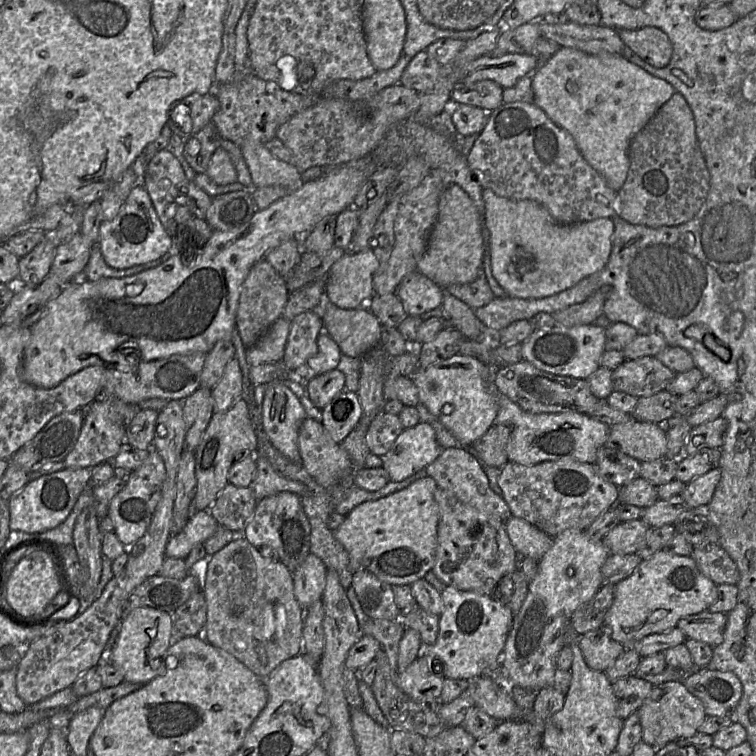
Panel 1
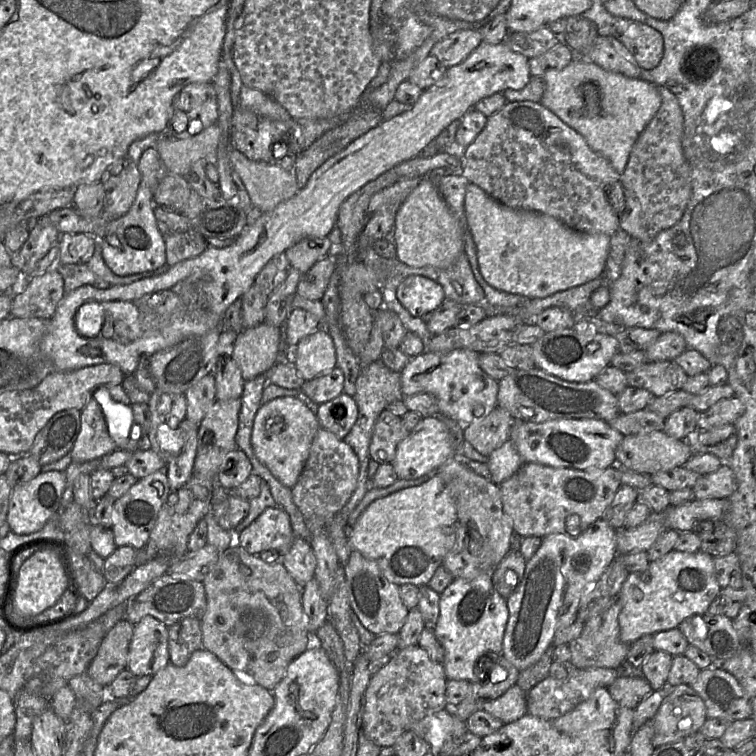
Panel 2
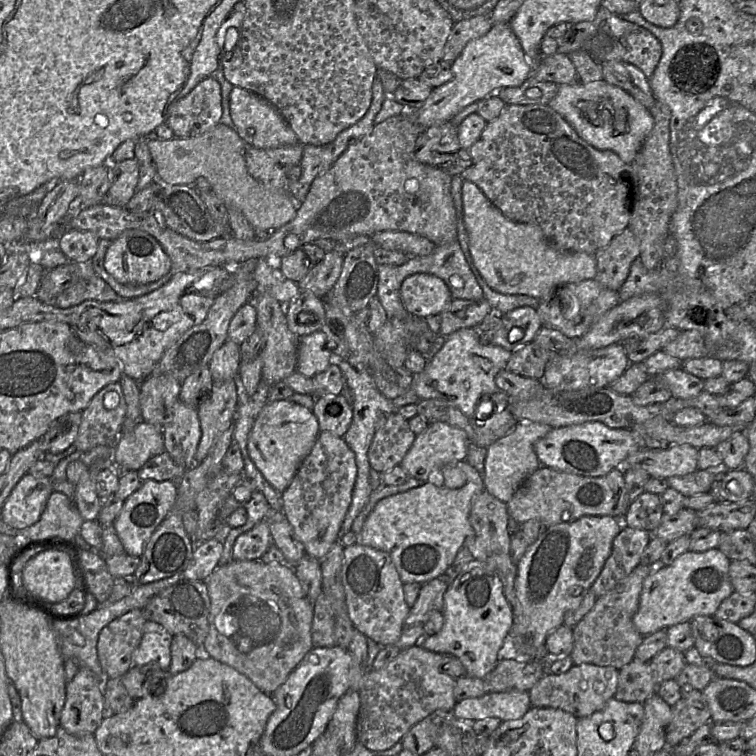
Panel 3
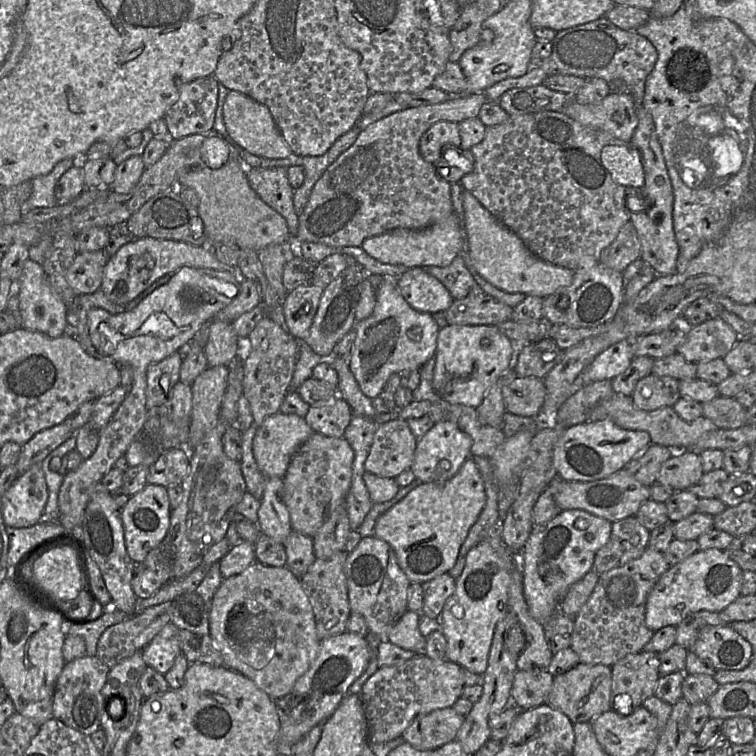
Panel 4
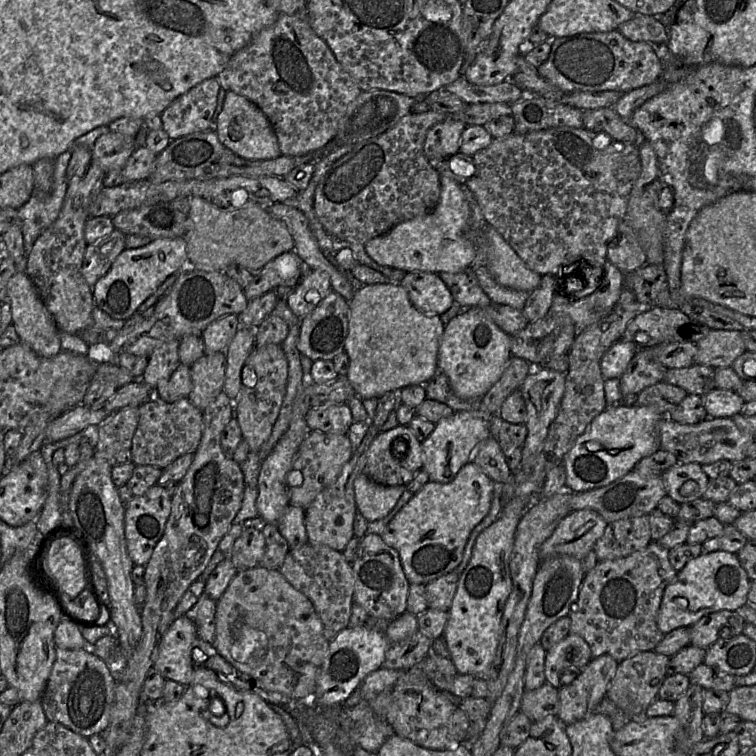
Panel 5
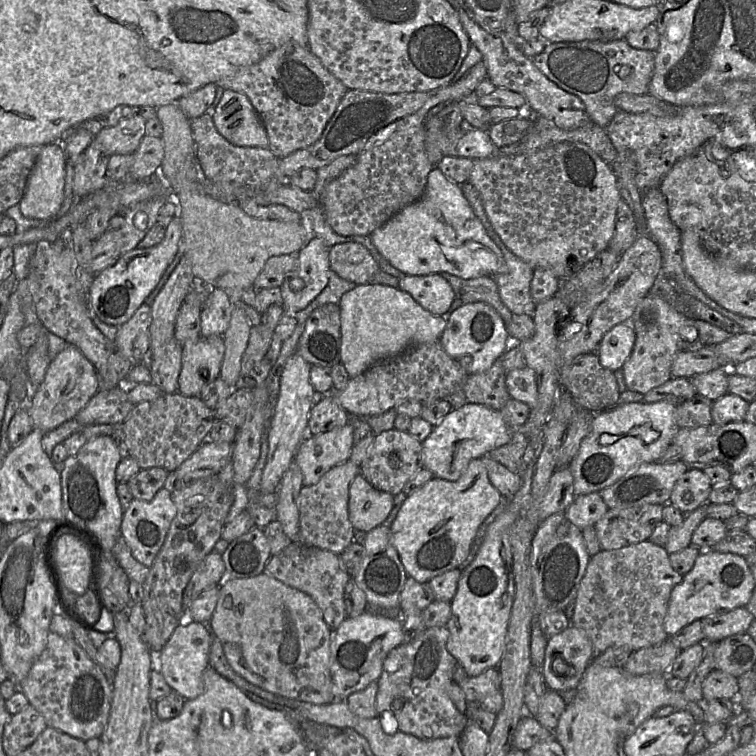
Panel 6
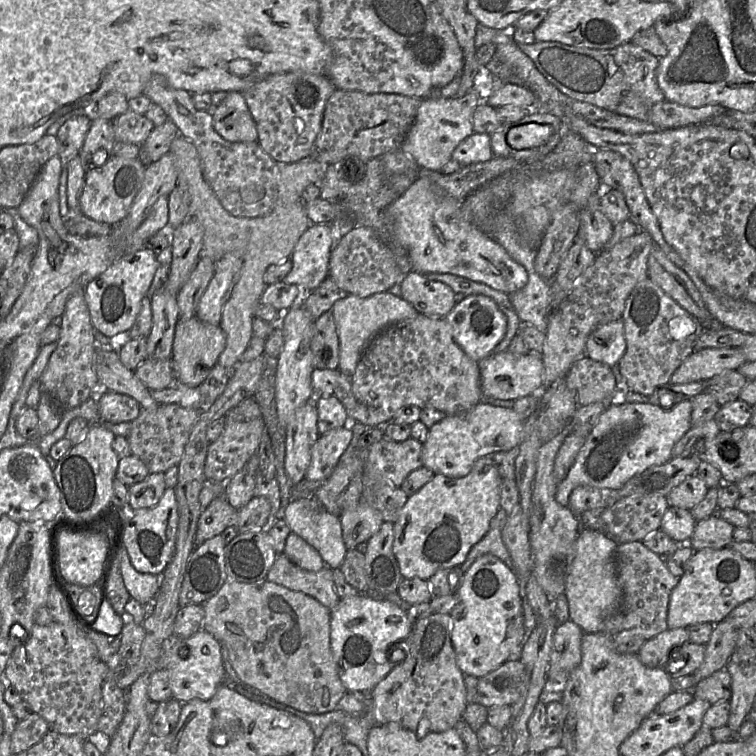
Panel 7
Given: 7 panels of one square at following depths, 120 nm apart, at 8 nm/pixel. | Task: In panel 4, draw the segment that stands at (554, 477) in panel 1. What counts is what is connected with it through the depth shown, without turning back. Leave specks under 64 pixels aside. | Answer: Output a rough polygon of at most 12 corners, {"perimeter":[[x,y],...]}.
{"perimeter":[[624,470],[596,481],[549,485],[560,511],[583,510],[611,523],[650,499]]}

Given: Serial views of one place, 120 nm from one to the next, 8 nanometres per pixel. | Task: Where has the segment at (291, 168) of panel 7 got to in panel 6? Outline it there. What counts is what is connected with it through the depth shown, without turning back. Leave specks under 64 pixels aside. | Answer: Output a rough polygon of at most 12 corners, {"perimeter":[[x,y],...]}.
{"perimeter":[[159,106],[160,177],[178,251],[232,305],[220,377],[234,389],[251,330],[243,292],[315,235],[205,194],[190,120]]}

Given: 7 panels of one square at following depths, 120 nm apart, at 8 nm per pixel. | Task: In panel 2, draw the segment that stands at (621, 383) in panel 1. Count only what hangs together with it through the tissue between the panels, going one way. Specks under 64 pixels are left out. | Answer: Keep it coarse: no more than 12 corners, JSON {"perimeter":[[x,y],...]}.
{"perimeter":[[672,361],[626,372],[629,387],[654,397],[681,390],[688,375]]}

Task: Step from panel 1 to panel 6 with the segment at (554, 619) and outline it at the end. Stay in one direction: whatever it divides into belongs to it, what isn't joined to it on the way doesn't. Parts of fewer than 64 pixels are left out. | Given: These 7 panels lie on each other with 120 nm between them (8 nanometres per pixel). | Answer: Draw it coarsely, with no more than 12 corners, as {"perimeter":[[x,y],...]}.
{"perimeter":[[601,495],[576,496],[566,519],[580,530],[608,511]]}

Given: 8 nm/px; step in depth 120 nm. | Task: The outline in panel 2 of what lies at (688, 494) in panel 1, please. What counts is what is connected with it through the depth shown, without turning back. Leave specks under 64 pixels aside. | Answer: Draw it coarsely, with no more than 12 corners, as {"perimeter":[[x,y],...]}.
{"perimeter":[[728,464],[701,475],[692,487],[697,500],[728,498],[736,476]]}

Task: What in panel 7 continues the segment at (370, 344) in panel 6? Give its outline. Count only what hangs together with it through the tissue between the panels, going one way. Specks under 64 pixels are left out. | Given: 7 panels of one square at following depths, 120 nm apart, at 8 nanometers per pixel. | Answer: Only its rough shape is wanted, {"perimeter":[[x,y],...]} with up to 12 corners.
{"perimeter":[[389,291],[332,307],[340,373],[351,376],[385,327],[420,315]]}

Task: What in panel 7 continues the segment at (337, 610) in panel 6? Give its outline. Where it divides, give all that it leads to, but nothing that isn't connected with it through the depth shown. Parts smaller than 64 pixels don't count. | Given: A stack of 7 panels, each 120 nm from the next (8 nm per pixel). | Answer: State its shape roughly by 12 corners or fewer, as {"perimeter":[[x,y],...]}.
{"perimeter":[[283,553],[265,579],[309,595],[329,610],[341,600],[333,569],[306,571]]}

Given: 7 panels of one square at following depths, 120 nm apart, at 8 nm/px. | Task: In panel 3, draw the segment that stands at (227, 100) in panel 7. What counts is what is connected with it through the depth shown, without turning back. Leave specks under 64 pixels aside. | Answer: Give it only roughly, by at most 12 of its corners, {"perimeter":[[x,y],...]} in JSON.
{"perimeter":[[244,88],[231,90],[230,115],[247,145],[299,142],[276,107]]}

